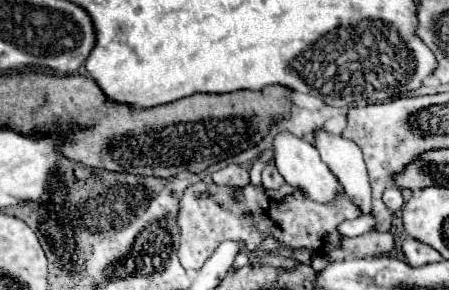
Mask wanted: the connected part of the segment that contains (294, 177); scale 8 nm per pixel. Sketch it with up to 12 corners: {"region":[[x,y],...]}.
{"region":[[291,133],[275,137],[275,167],[311,201],[341,191],[317,149]]}

